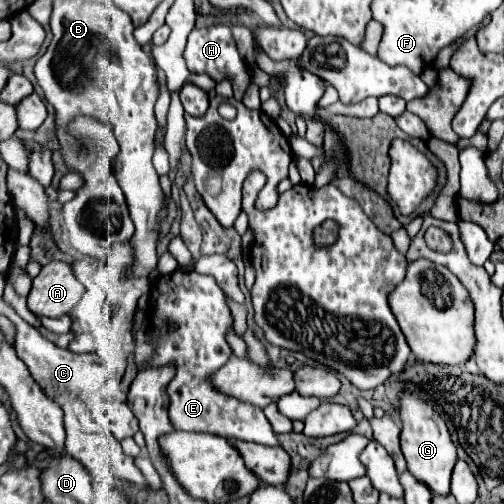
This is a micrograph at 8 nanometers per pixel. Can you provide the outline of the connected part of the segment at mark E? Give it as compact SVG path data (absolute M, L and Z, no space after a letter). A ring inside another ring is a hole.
M176 270L152 280L148 320L154 328L154 354L140 368L148 370L174 364L176 374L170 380L166 392L170 396L168 416L176 430L206 432L222 438L256 442L262 446L280 446L278 436L272 430L262 408L248 406L246 402L240 402L238 398L216 390L210 382L212 374L220 370L232 356L226 334L234 322L226 294L212 276ZM168 326L176 328L170 330Z

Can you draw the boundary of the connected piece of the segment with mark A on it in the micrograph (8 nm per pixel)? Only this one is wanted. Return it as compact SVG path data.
M50 262L42 266L42 272L32 280L28 308L38 316L60 318L70 314L82 296L84 286L74 276L72 266L66 262Z

